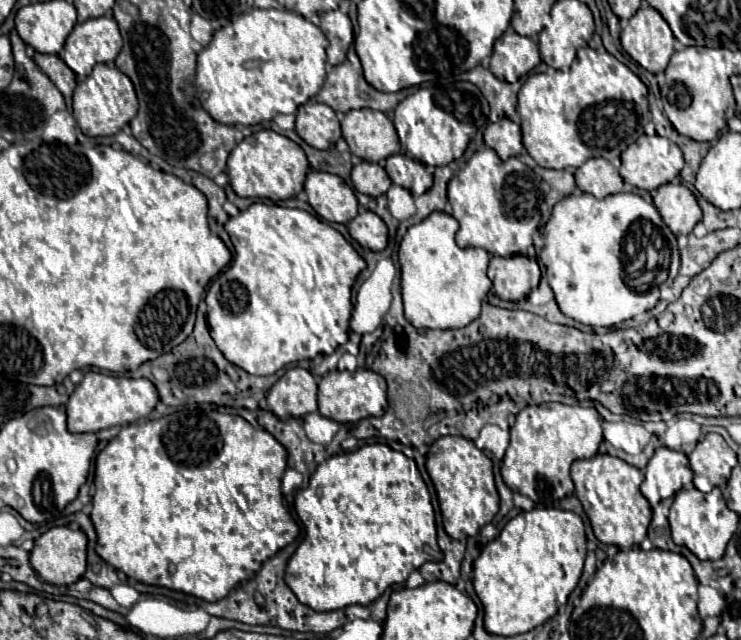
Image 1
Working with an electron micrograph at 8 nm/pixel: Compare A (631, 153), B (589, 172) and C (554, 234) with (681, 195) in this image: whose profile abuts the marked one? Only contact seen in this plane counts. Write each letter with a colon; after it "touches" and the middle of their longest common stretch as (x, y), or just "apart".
A: touches (665, 183)
B: apart
C: touches (657, 210)

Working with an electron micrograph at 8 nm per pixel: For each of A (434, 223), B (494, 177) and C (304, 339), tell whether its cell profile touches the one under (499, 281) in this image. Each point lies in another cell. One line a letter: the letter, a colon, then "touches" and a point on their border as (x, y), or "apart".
A: touches (487, 275)
B: touches (508, 255)
C: apart

